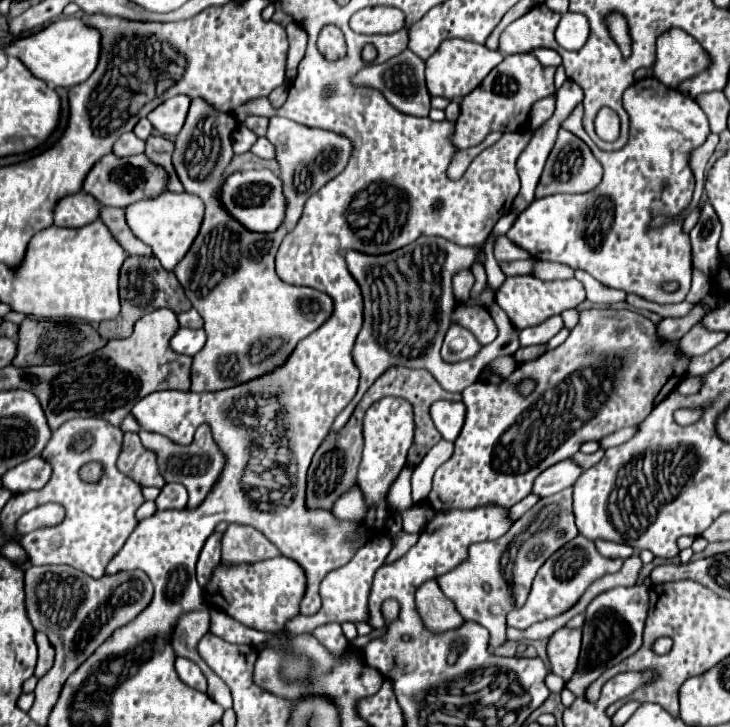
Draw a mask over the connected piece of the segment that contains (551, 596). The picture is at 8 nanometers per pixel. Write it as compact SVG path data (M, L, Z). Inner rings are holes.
M577 536L573 538L571 542L567 542L561 550L557 550L537 572L535 580L533 580L533 586L531 586L531 594L527 598L527 604L519 610L513 610L509 612L507 616L507 624L511 628L517 628L517 630L525 630L529 628L531 624L535 622L541 622L541 620L547 620L547 618L553 618L553 616L559 616L563 614L565 610L569 610L571 606L577 604L577 600L581 598L581 594L601 576L605 574L611 574L611 572L619 572L623 566L623 560L617 558L617 560L611 560L611 558L605 558L597 552L593 540L585 538L585 536Z

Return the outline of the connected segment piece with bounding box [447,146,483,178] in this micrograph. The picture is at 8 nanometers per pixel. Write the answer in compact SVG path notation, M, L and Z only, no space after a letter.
M475 146L475 148L469 148L469 150L459 150L457 152L457 156L451 160L451 164L449 164L449 170L447 170L447 176L449 178L461 178L463 176L463 172L467 170L467 166L469 166L469 162L477 156L477 154L481 154L481 146Z

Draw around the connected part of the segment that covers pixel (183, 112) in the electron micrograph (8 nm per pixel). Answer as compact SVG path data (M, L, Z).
M175 96L149 112L147 118L161 136L177 136L185 124L189 102L187 96Z

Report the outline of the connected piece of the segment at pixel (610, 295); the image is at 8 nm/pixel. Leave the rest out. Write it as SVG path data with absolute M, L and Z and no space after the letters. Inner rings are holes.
M577 270L575 278L583 284L589 302L595 302L595 304L615 304L615 302L625 300L625 294L621 290L613 290L613 288L607 288L603 284L599 284L593 276L589 276L583 270Z

